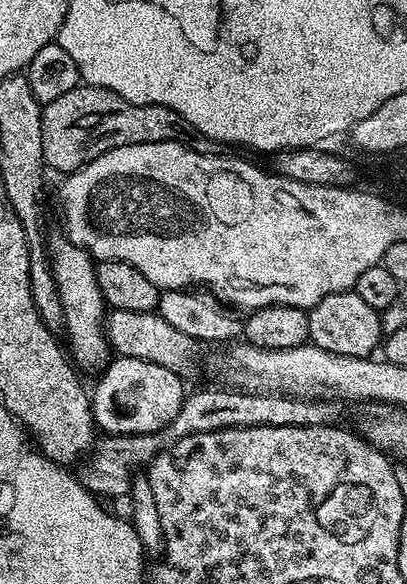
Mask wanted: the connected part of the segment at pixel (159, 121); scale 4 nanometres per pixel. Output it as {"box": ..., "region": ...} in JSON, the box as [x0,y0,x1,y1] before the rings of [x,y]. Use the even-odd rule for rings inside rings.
{"box":[41,83,223,175],"region":[[[84,83],[67,91],[67,95],[59,95],[59,99],[48,102],[41,111],[41,126],[45,164],[50,170],[58,169],[61,175],[90,165],[107,151],[139,143],[178,141],[208,157],[218,156],[223,149],[222,142],[202,137],[198,129],[191,127],[179,111],[171,111],[171,107],[136,105],[115,95],[115,91]]]}

